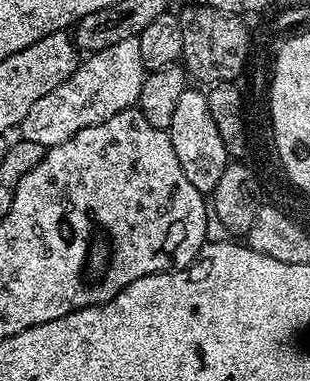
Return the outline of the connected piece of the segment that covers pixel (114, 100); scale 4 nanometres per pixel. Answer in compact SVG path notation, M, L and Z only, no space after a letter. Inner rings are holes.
M138 39L117 42L117 46L90 53L74 74L57 86L57 90L49 90L45 98L33 102L29 114L21 118L18 135L29 142L41 142L45 150L57 146L73 138L73 134L83 128L103 124L113 118L113 114L135 108L139 103L144 75Z

